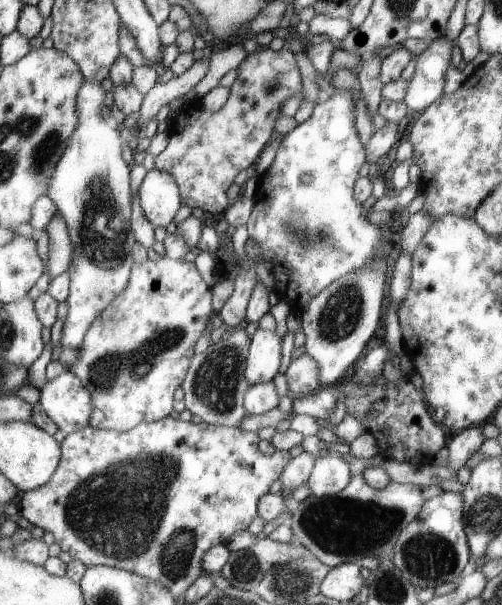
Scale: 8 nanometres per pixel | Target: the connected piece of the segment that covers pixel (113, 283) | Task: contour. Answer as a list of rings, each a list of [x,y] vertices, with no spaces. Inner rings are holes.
[[[83,78],[78,94],[76,94],[76,126],[72,130],[66,144],[64,154],[58,158],[52,178],[48,182],[46,195],[56,206],[56,211],[66,224],[67,234],[71,247],[69,292],[65,302],[68,307],[66,318],[62,324],[60,346],[61,351],[57,361],[64,371],[69,371],[70,366],[78,360],[82,340],[86,330],[94,318],[102,314],[106,306],[124,290],[128,282],[133,260],[131,248],[135,244],[134,236],[129,228],[131,214],[131,195],[129,188],[129,174],[126,162],[122,160],[121,151],[124,142],[119,136],[119,132],[111,125],[110,120],[100,116],[100,108],[104,108],[104,94],[107,84],[98,82],[94,78]]]

